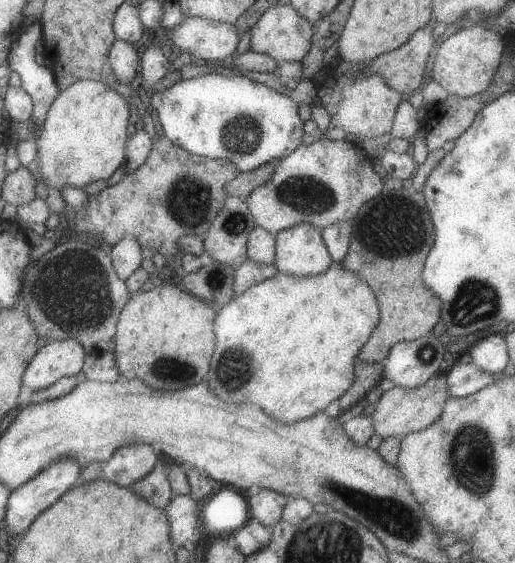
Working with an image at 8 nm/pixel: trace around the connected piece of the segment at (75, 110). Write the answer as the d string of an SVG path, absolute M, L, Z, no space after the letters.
M80 80L58 92L39 130L36 130L36 172L46 185L61 191L64 186L77 188L92 181L108 179L125 161L125 143L128 139L128 105L131 101L105 83Z

